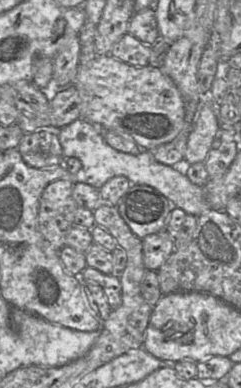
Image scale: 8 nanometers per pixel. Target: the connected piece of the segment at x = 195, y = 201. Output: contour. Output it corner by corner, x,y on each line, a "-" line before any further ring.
77,119
61,128
58,134
64,158
78,158
82,164
78,172
78,182
83,181
100,189
110,178
125,176
131,185
148,185
162,193
174,207
181,208
186,214
199,217
211,209
203,187
197,186
172,166
158,162
149,150
141,150
137,155
124,153
112,148
102,137
99,128
84,119

